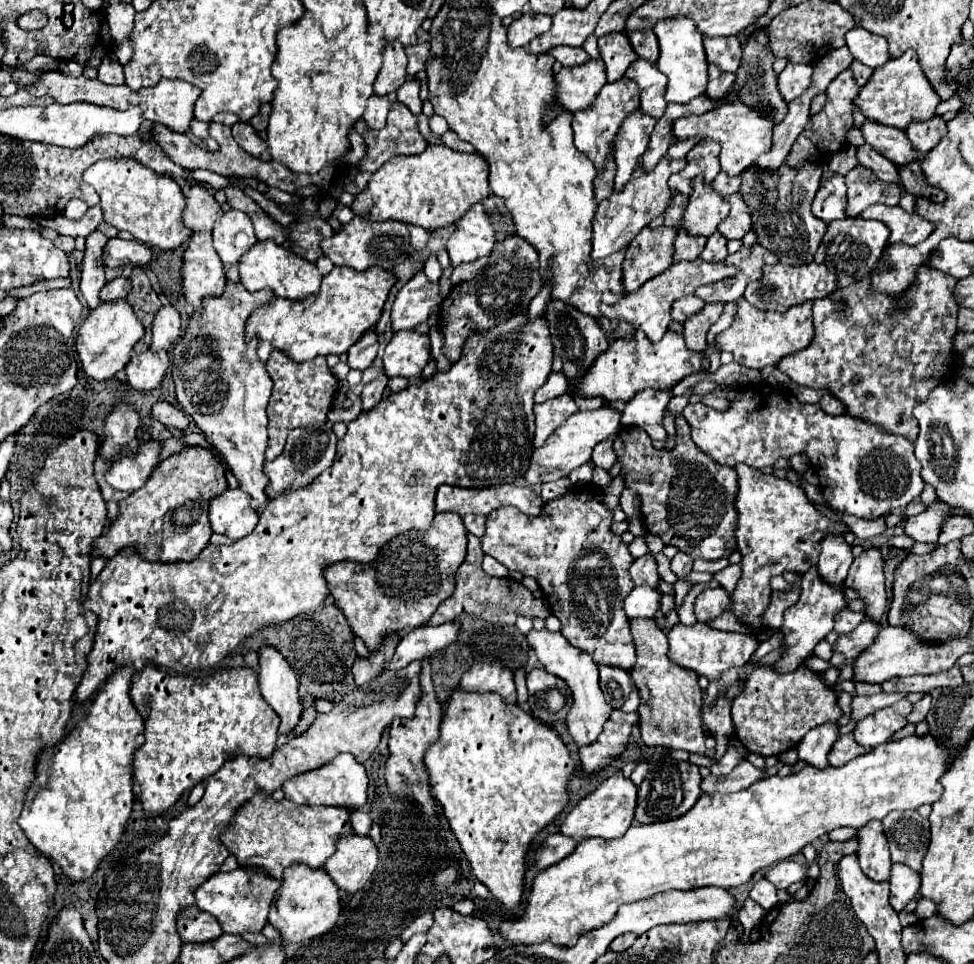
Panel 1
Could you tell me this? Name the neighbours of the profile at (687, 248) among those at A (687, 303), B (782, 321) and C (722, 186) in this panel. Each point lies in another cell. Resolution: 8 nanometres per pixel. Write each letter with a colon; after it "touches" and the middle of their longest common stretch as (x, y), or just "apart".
A: apart
B: apart
C: apart

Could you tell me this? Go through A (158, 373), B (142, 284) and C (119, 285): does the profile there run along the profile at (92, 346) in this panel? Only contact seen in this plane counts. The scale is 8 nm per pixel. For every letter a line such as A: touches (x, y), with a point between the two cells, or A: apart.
A: touches (127, 362)
B: touches (139, 319)
C: touches (113, 300)

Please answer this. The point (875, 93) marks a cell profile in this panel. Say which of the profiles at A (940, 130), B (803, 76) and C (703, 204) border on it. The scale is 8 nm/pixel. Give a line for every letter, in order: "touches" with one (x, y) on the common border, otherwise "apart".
A: touches (919, 120)
B: apart
C: apart

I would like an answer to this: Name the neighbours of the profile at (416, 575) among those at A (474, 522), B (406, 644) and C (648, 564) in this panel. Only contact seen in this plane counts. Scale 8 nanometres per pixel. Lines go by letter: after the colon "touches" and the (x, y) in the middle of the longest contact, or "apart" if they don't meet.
A: touches (464, 525)
B: touches (412, 629)
C: apart

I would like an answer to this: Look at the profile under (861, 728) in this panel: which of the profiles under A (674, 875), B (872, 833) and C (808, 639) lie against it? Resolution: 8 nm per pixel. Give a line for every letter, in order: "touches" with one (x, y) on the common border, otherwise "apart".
A: touches (878, 745)
B: apart
C: apart

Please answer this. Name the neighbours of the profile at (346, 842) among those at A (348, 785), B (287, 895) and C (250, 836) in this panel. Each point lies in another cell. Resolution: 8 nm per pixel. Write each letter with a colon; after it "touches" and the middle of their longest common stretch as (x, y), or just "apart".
A: apart
B: touches (333, 879)
C: touches (334, 846)

